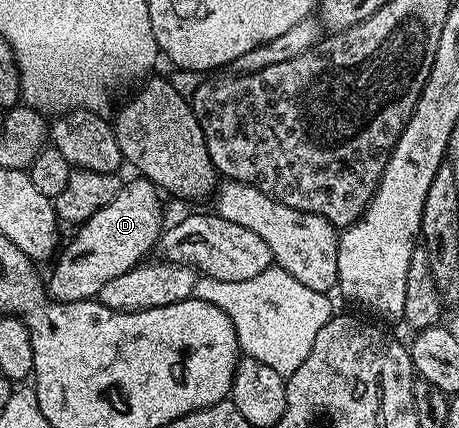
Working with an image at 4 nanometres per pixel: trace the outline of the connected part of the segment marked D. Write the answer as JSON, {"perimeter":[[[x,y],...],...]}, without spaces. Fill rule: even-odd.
{"perimeter":[[[135,179],[129,184],[128,181],[121,183],[118,198],[79,225],[75,229],[76,237],[68,245],[65,243],[55,257],[51,265],[52,277],[46,280],[46,292],[57,304],[99,297],[106,282],[118,278],[118,274],[126,274],[126,270],[136,267],[149,255],[147,252],[151,248],[153,251],[159,245],[160,234],[166,227],[164,208],[160,205],[161,193],[151,180]]]}

